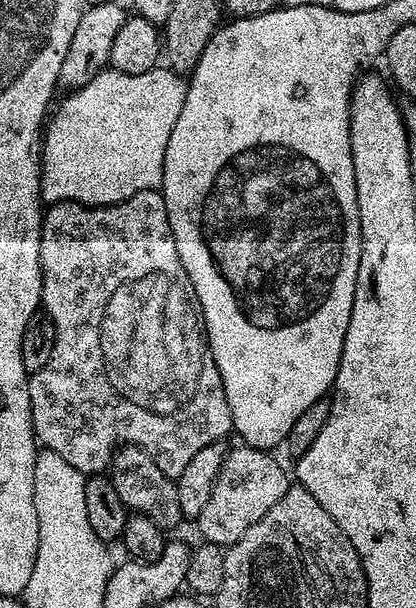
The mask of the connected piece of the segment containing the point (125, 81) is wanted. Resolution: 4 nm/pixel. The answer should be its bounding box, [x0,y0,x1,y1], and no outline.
[39,67,188,205]

